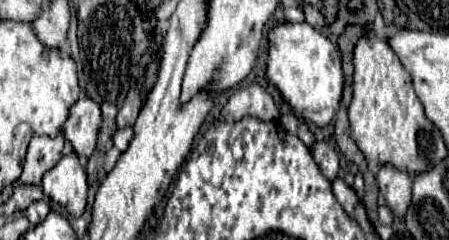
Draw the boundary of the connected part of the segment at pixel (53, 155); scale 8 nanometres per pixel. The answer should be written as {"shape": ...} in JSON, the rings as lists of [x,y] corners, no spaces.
{"shape":[[[60,133],[60,137],[46,137],[46,135],[32,137],[28,155],[24,161],[24,169],[22,169],[22,175],[18,181],[22,185],[40,185],[42,175],[48,169],[52,169],[56,165],[56,161],[60,159],[62,147],[64,147],[62,133]]]}

